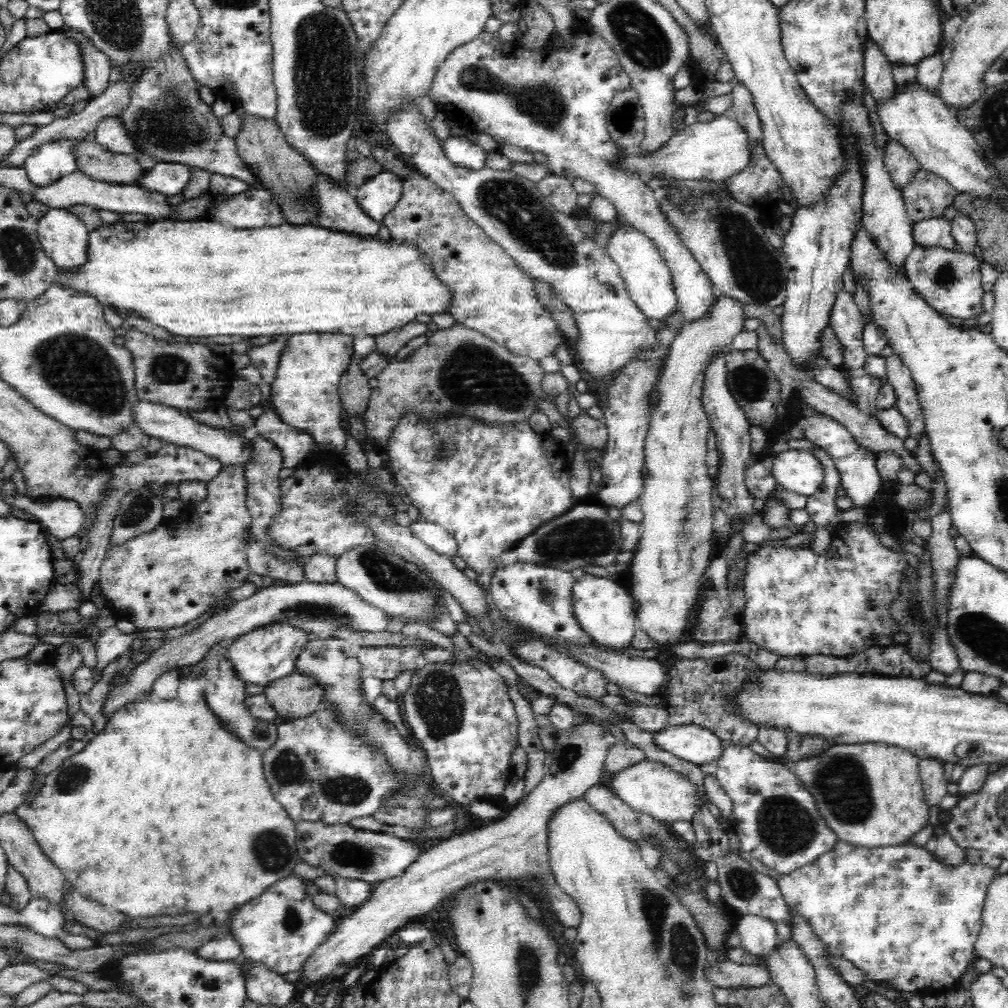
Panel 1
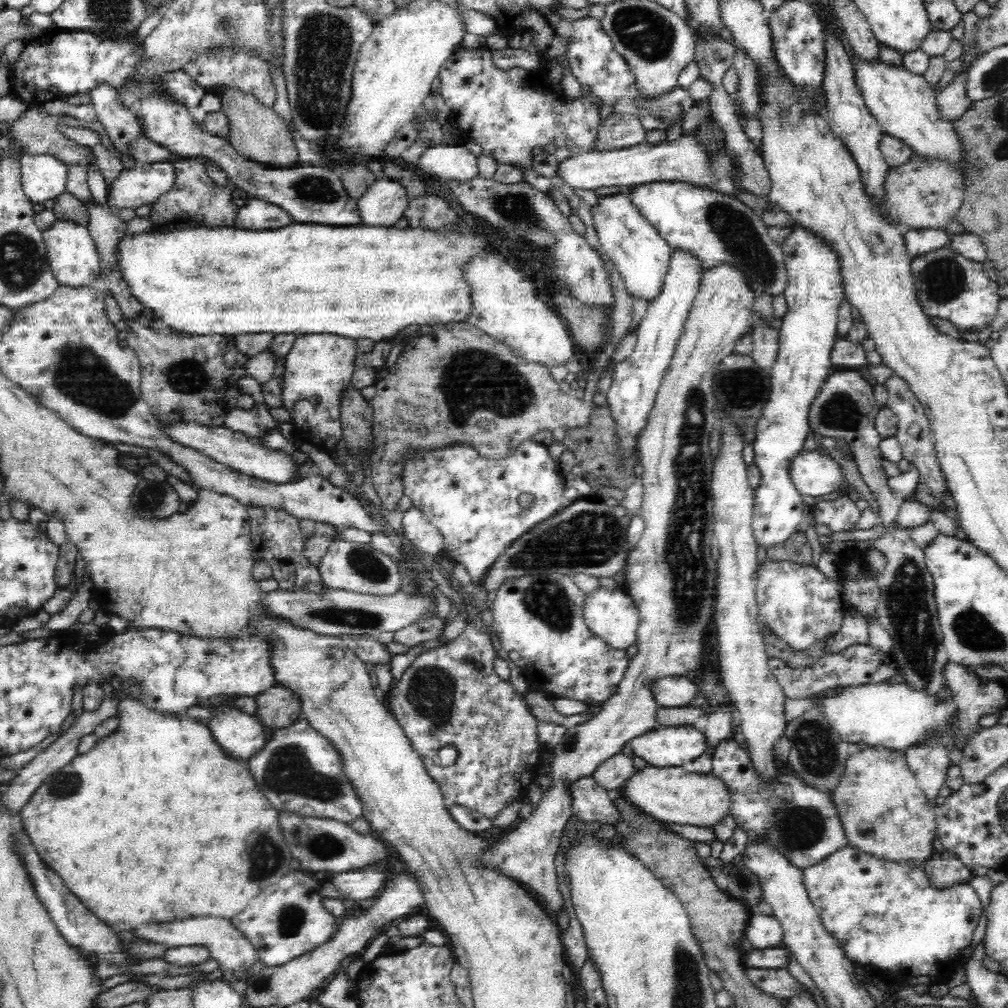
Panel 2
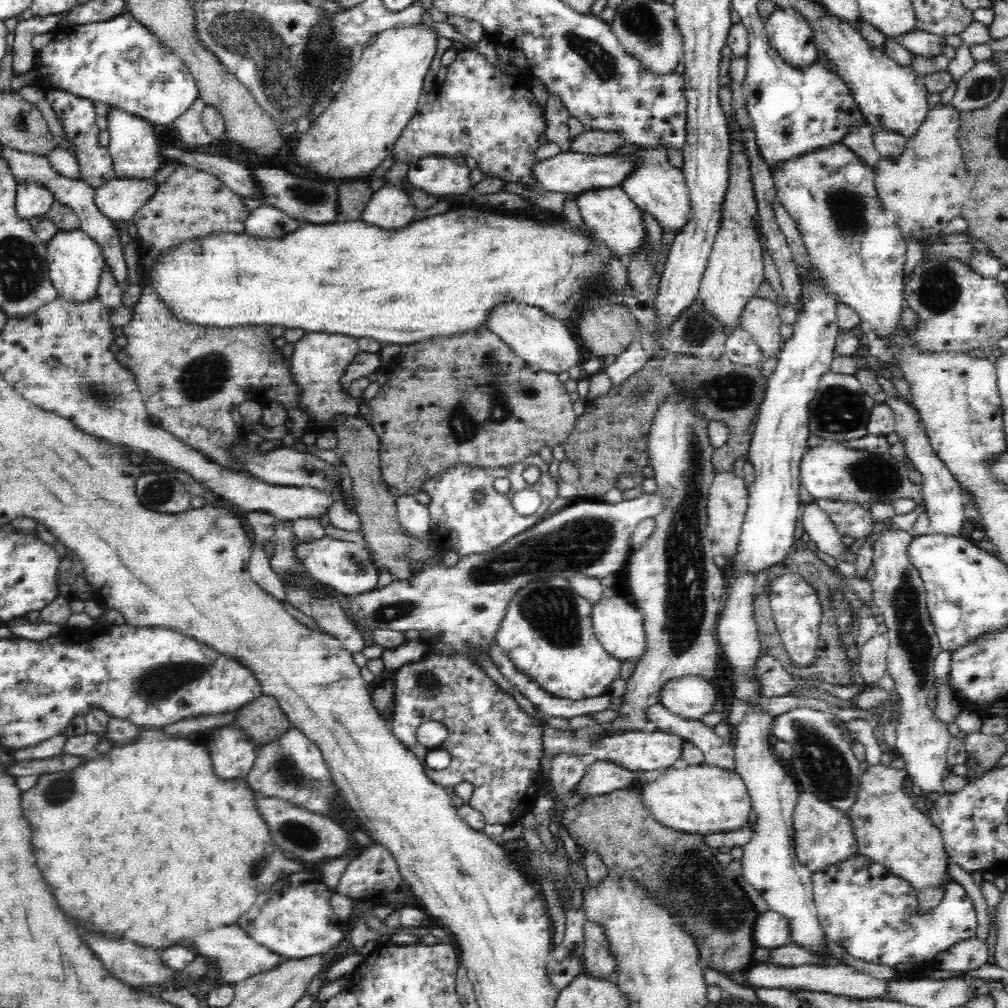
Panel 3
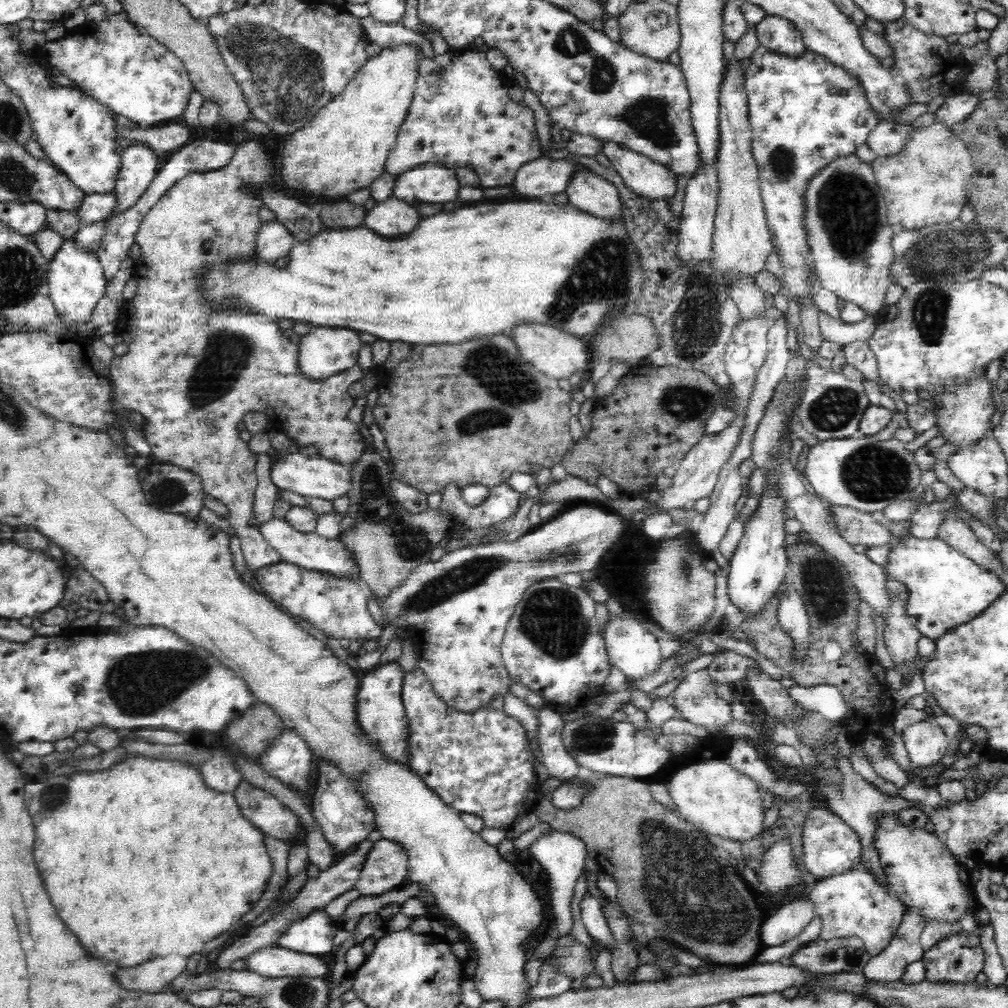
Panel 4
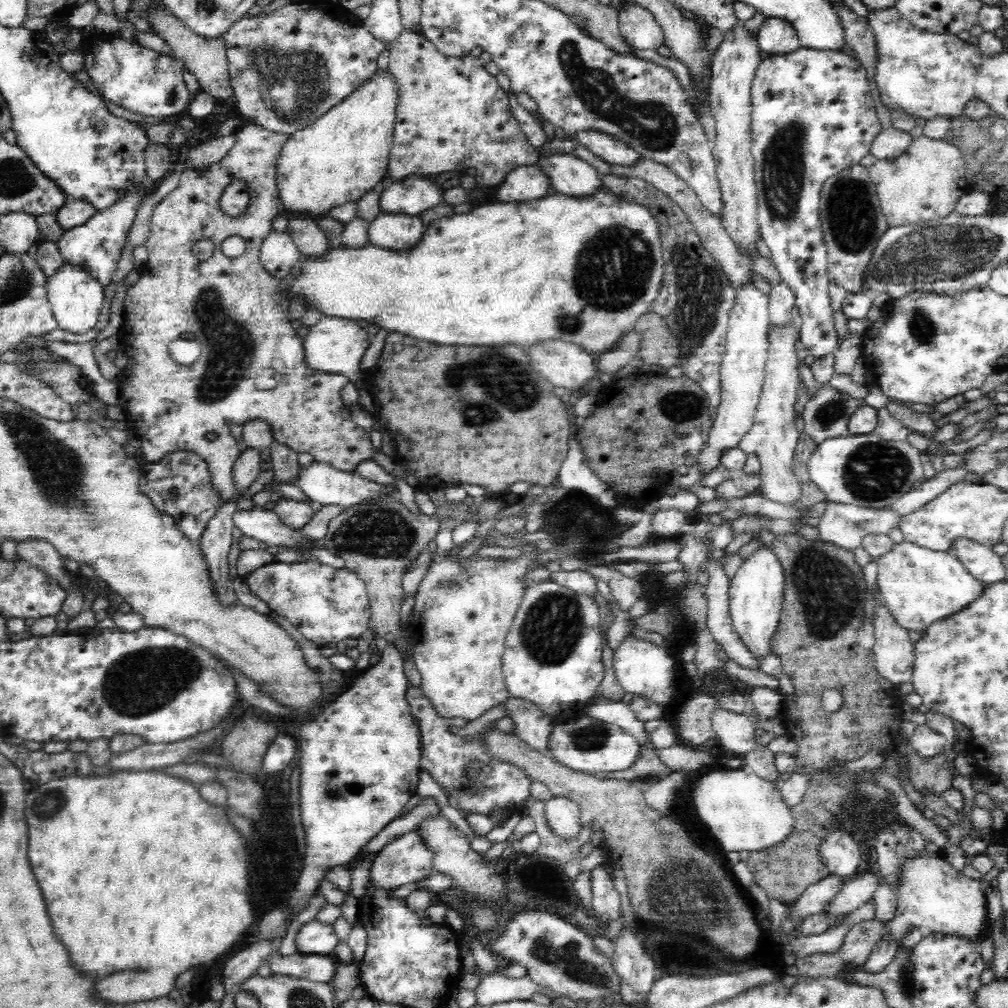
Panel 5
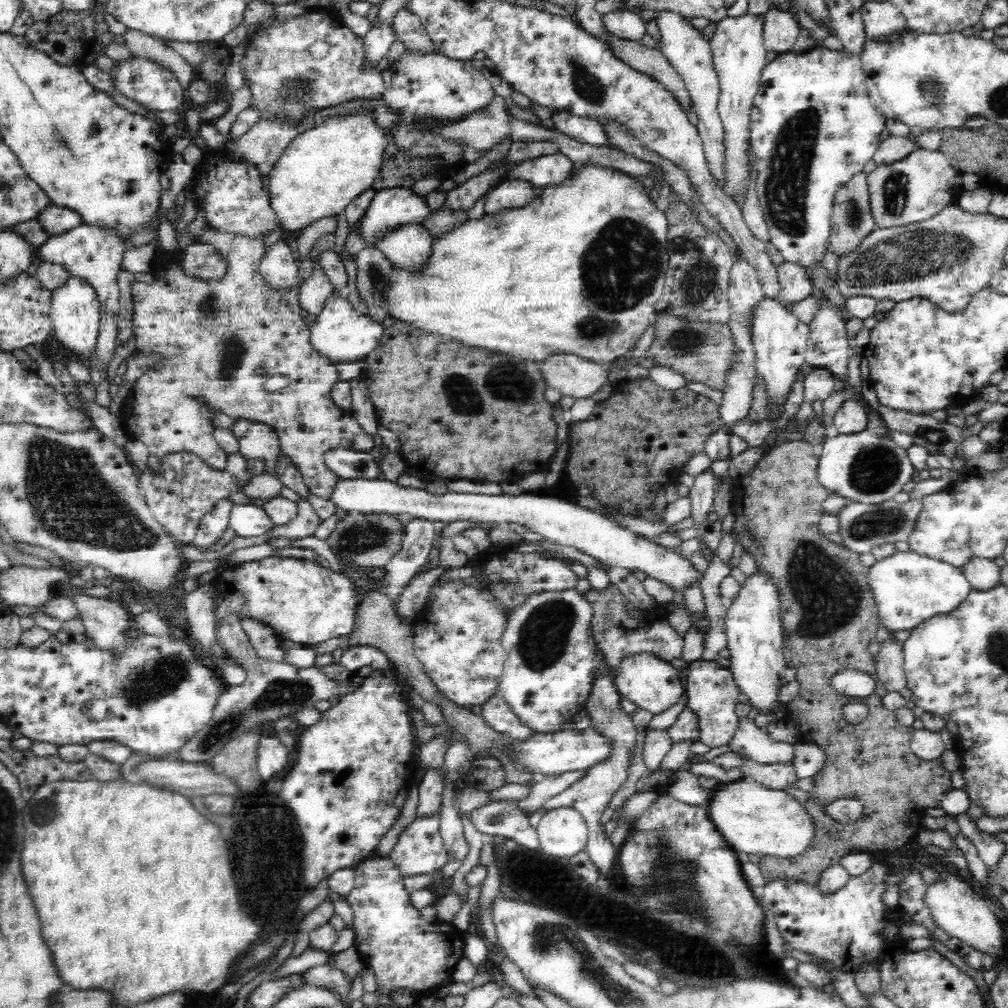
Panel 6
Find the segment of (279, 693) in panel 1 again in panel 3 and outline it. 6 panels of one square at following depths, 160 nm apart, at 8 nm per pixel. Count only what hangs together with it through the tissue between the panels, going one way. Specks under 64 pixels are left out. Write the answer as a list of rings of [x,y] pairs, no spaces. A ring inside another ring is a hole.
[[[262,694],[236,711],[232,725],[244,731],[257,749],[278,740],[291,728],[275,697]]]

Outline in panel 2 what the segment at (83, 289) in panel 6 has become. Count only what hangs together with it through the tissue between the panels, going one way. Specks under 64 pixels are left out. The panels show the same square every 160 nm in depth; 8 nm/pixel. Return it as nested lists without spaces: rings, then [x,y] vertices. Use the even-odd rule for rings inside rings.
[[[57,219],[57,221],[43,232],[43,241],[47,248],[47,255],[52,275],[58,284],[67,287],[90,287],[102,275],[101,260],[95,241],[85,225],[76,222]]]

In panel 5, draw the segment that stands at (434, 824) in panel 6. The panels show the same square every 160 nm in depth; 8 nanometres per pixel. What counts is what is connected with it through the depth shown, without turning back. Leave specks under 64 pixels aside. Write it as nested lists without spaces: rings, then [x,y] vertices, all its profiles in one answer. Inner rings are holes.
[[[412,830],[384,846],[376,855],[370,878],[374,887],[395,890],[404,884],[426,879],[432,869],[433,852],[425,846],[421,833]]]

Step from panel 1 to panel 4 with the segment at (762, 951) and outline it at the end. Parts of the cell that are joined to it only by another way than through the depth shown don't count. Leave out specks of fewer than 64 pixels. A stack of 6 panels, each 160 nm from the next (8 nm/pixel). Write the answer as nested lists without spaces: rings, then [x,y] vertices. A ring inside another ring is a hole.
[[[810,896],[782,905],[774,914],[767,914],[766,920],[761,925],[762,946],[779,946],[792,940],[802,934],[816,916],[816,905],[813,904]]]

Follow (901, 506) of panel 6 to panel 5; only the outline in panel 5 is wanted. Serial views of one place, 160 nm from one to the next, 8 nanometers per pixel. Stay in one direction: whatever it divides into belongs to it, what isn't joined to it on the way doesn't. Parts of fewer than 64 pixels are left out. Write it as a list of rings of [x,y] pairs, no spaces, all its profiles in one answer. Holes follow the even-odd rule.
[[[827,502],[818,530],[820,530],[821,542],[831,543],[845,550],[854,551],[862,547],[865,536],[888,535],[893,528],[899,526],[900,518],[900,514],[897,514],[891,506],[879,510],[878,508],[861,507],[857,504]]]

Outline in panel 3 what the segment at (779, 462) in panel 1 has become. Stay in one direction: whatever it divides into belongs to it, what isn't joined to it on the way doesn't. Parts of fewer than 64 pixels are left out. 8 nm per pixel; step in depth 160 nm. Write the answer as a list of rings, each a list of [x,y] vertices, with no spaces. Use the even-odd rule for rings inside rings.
[[[824,443],[808,450],[801,459],[799,474],[801,484],[813,499],[855,502],[862,506],[894,502],[912,498],[922,502],[918,484],[910,478],[911,465],[907,459],[895,459],[890,450],[884,453],[869,452],[846,447],[846,444]]]

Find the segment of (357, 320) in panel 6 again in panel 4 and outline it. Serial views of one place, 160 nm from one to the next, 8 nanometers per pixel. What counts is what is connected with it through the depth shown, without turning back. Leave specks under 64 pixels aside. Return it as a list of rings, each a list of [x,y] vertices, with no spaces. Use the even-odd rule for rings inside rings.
[[[314,328],[305,334],[299,345],[299,367],[302,374],[310,380],[332,378],[336,373],[344,372],[356,366],[360,346],[358,332],[350,328]]]

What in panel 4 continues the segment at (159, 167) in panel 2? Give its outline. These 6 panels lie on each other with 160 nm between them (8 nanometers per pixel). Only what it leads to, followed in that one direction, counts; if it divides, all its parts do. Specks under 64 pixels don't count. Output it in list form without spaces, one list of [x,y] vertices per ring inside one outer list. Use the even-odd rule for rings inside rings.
[[[92,193],[85,195],[80,207],[71,212],[78,217],[80,226],[99,223],[100,220],[106,219],[115,211],[118,197],[112,193]]]

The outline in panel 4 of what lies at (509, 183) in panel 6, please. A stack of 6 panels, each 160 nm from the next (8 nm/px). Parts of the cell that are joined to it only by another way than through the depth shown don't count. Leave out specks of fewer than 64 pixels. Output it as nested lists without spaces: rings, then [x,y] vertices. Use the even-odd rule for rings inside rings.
[[[541,156],[523,164],[516,172],[510,187],[514,189],[516,196],[522,194],[524,200],[548,200],[552,195],[564,192],[571,176],[581,166],[567,159],[552,160],[550,157]]]

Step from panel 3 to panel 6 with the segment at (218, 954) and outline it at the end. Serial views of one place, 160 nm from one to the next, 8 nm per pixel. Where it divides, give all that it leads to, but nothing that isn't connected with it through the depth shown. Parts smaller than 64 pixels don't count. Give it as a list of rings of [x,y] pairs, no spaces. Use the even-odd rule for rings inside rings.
[[[324,964],[324,966],[310,968],[310,970],[300,975],[303,976],[308,985],[324,987],[338,995],[344,1006],[350,1006],[352,980],[344,972],[337,970],[331,964]]]

